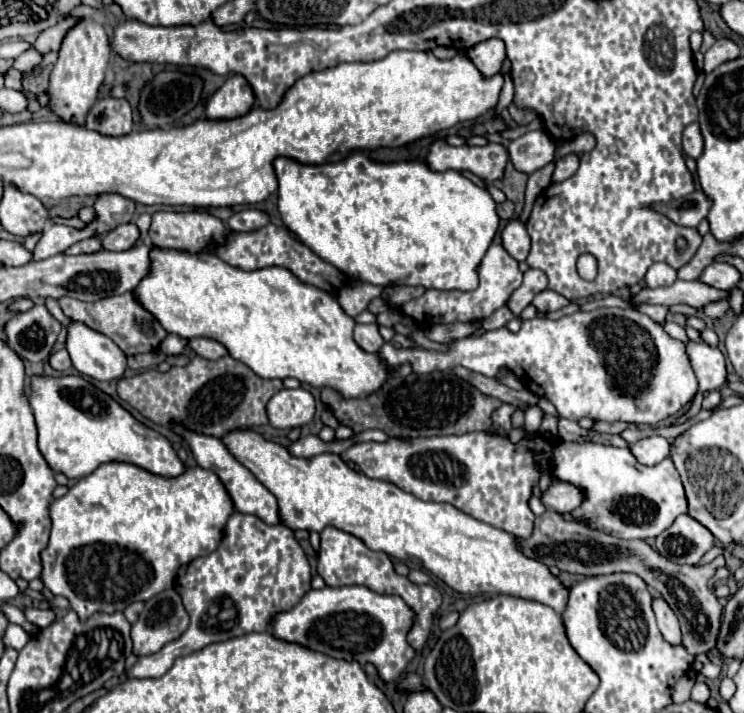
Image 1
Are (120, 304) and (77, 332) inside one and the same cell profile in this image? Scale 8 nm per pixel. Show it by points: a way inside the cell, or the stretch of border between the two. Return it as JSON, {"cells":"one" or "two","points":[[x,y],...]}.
{"cells":"two","points":[[72,319],[81,321],[88,325],[90,329],[94,329],[94,331],[112,339],[127,358]]}

